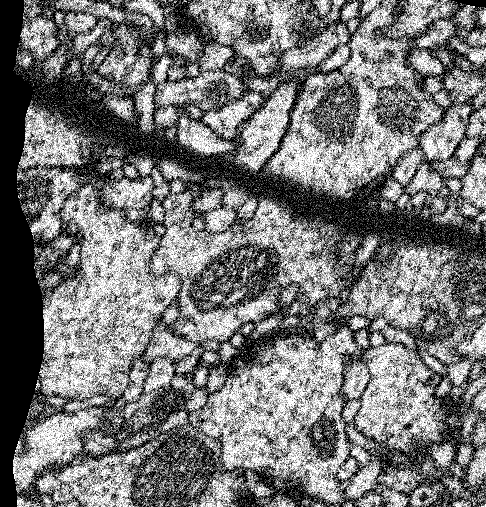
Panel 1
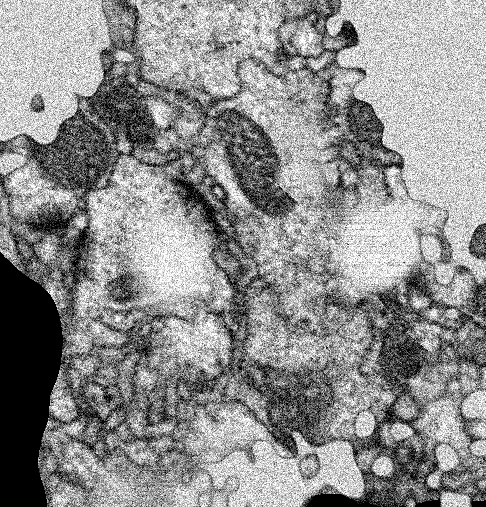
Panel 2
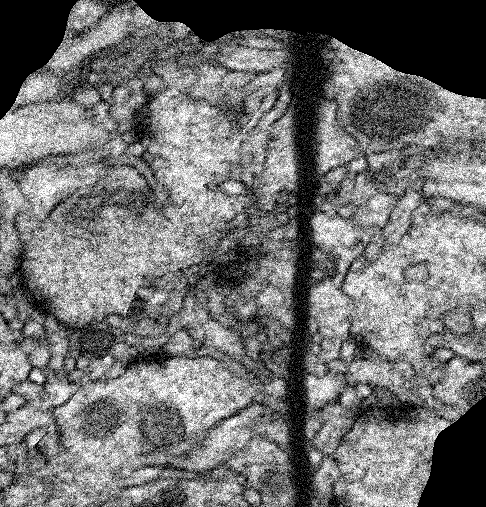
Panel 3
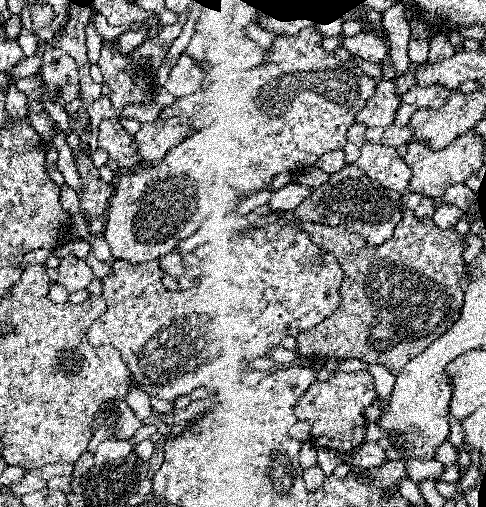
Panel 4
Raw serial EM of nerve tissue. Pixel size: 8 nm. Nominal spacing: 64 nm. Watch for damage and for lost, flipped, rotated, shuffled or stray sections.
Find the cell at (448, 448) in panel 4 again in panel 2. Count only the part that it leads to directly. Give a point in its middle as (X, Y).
(160, 446)

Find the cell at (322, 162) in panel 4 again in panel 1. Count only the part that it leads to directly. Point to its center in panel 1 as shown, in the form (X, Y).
(392, 192)

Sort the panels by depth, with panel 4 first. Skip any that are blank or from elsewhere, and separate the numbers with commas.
4, 2, 1, 3

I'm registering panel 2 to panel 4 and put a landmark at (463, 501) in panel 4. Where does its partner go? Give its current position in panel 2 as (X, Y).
(110, 471)

